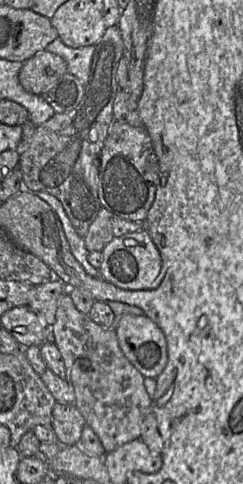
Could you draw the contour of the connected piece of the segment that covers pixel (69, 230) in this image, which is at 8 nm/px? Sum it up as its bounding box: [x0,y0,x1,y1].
[35,192,101,277]

